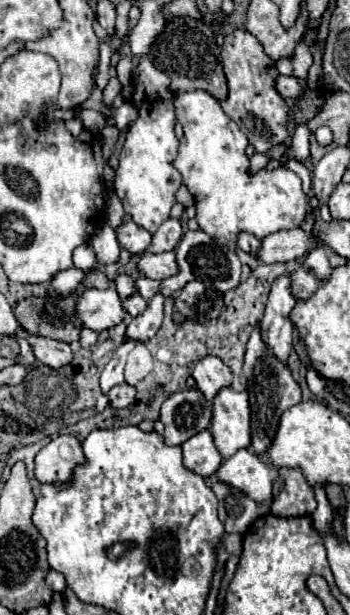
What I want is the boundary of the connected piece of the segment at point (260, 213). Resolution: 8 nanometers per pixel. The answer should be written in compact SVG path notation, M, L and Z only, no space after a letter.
M180 93L174 99L174 107L178 121L184 127L174 167L180 171L182 183L194 197L200 231L218 239L222 245L230 247L230 251L236 251L236 241L242 231L264 239L276 231L300 227L308 201L302 191L302 181L294 171L264 167L252 173L246 155L248 137L222 111L220 103L210 93Z

